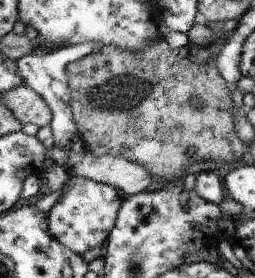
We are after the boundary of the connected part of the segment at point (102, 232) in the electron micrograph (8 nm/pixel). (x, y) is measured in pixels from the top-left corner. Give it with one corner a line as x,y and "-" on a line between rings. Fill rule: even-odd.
71,172
71,176
62,186
59,200
46,214
47,232
61,246
82,256
84,252
95,246
104,246
124,200
124,192
121,189

